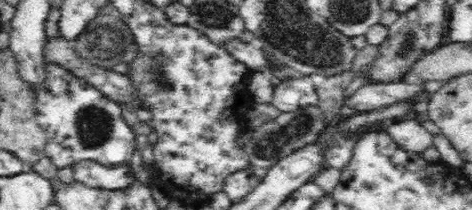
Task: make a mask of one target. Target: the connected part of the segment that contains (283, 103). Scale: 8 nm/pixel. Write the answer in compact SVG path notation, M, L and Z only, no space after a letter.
M294 75L281 80L273 89L272 104L279 111L293 111L311 103L318 103L317 90L309 75Z

